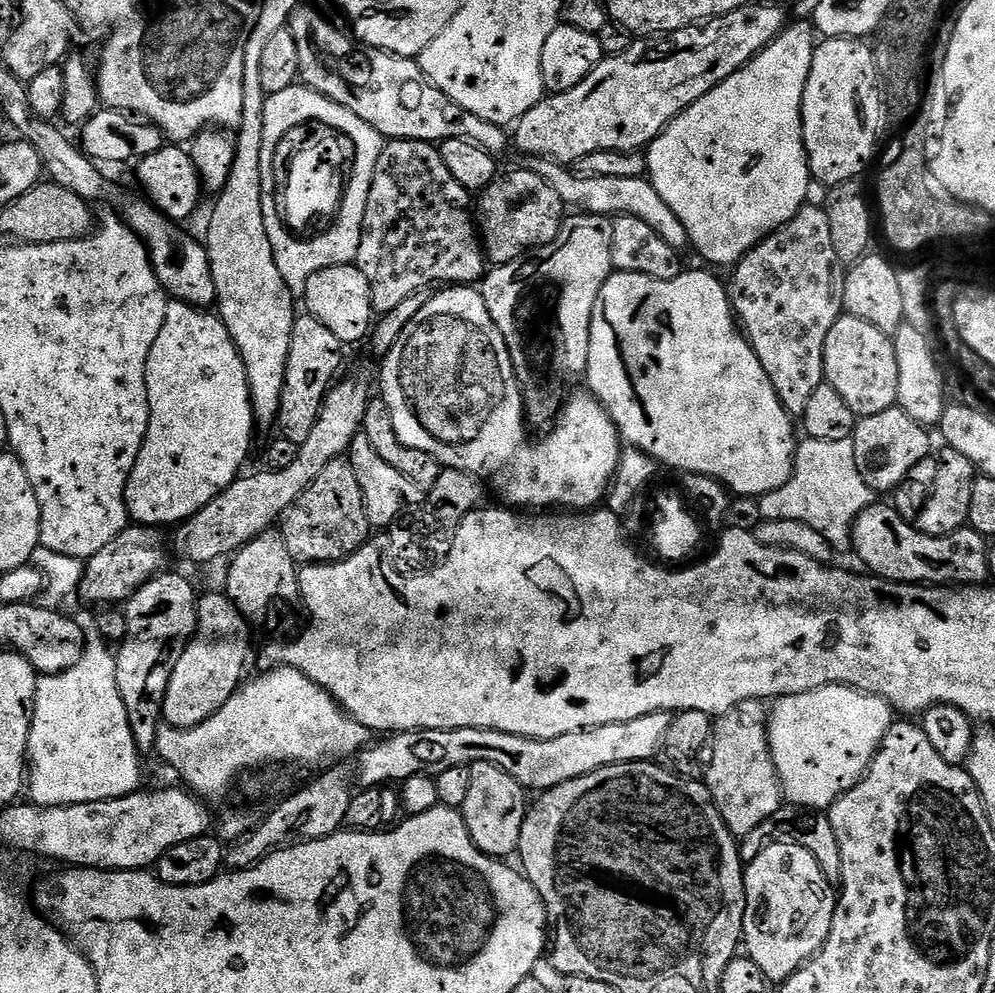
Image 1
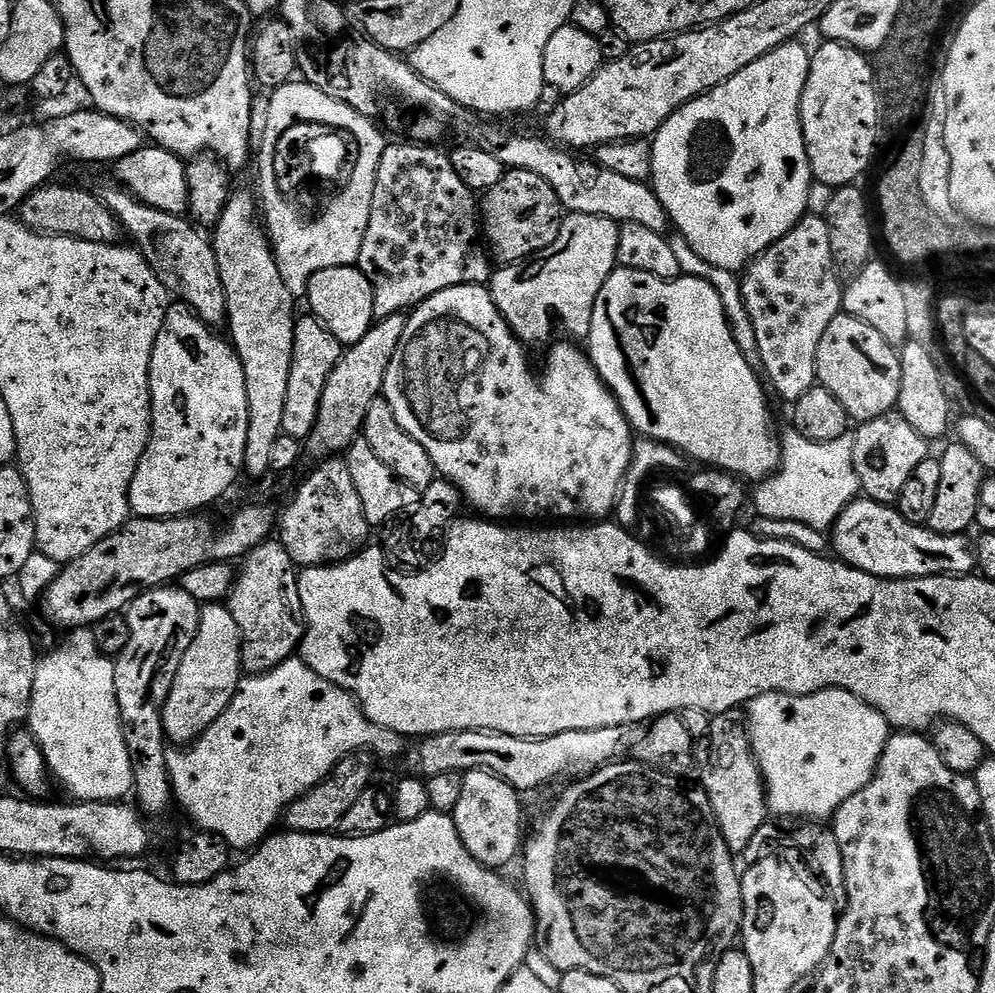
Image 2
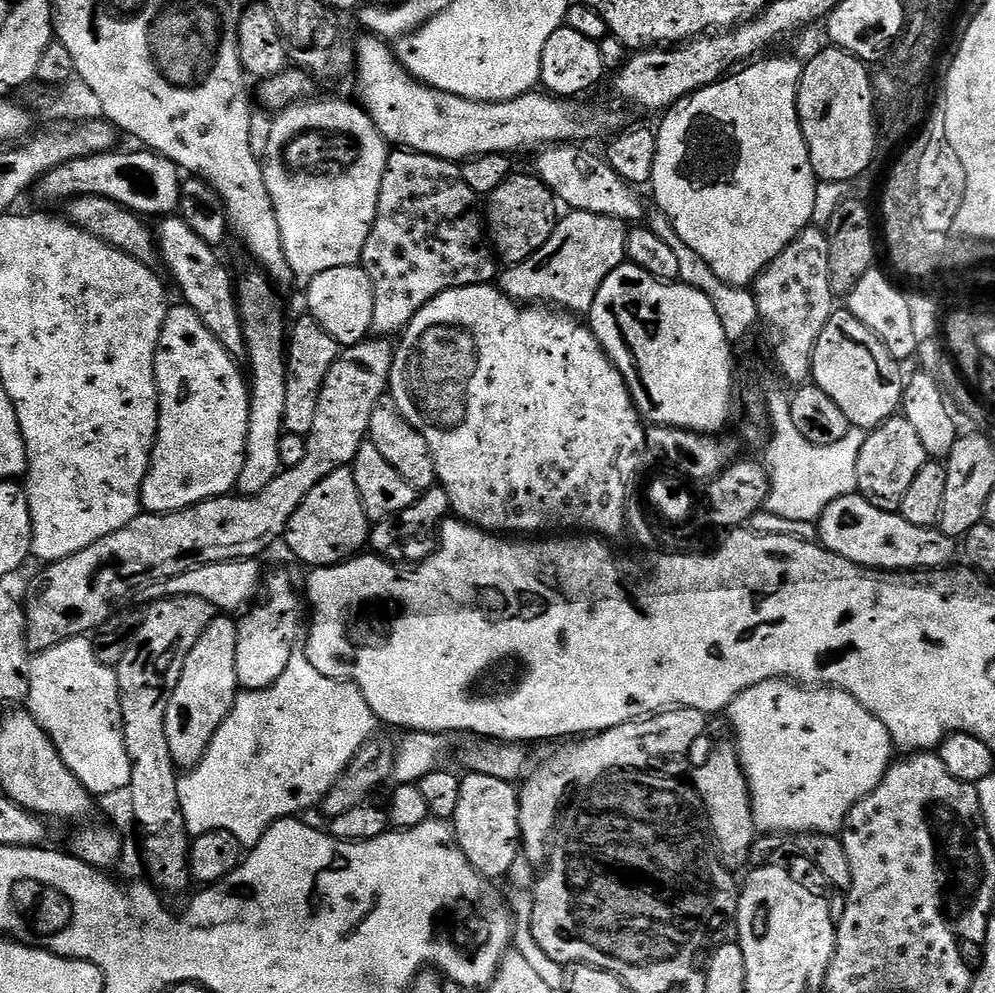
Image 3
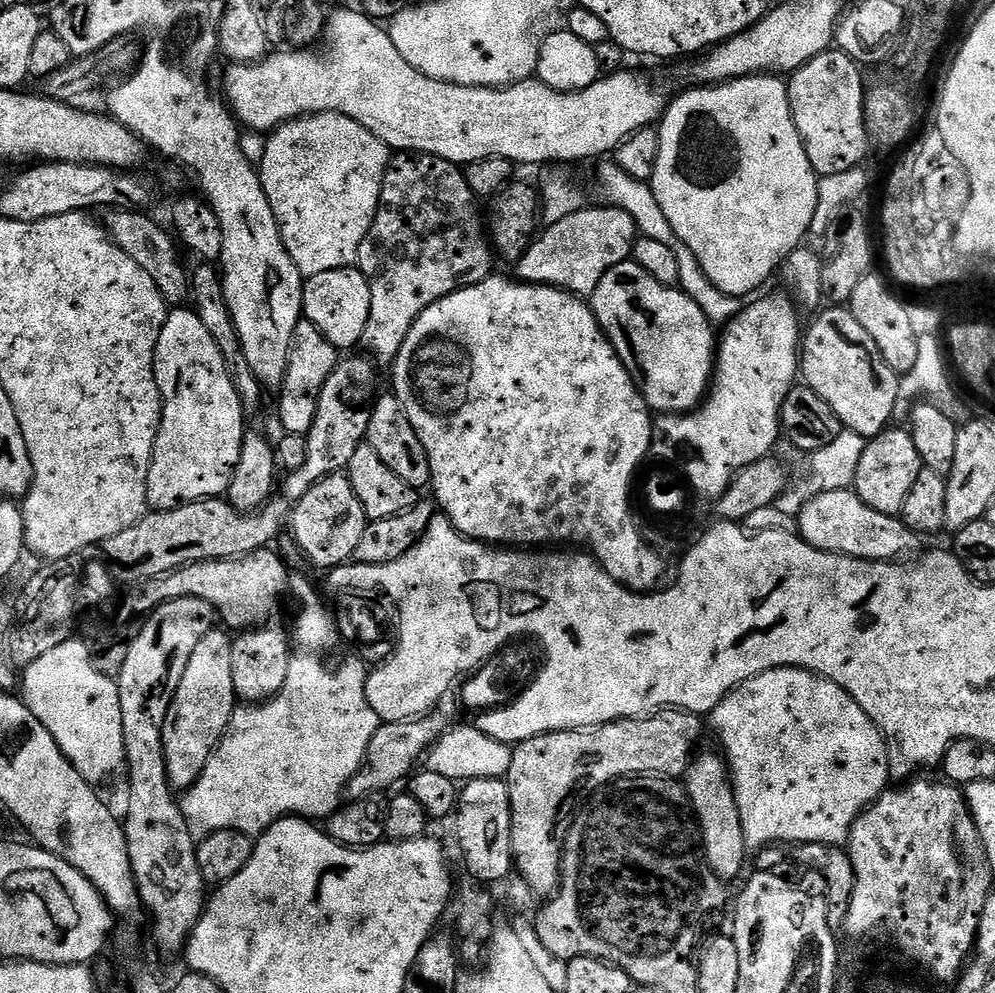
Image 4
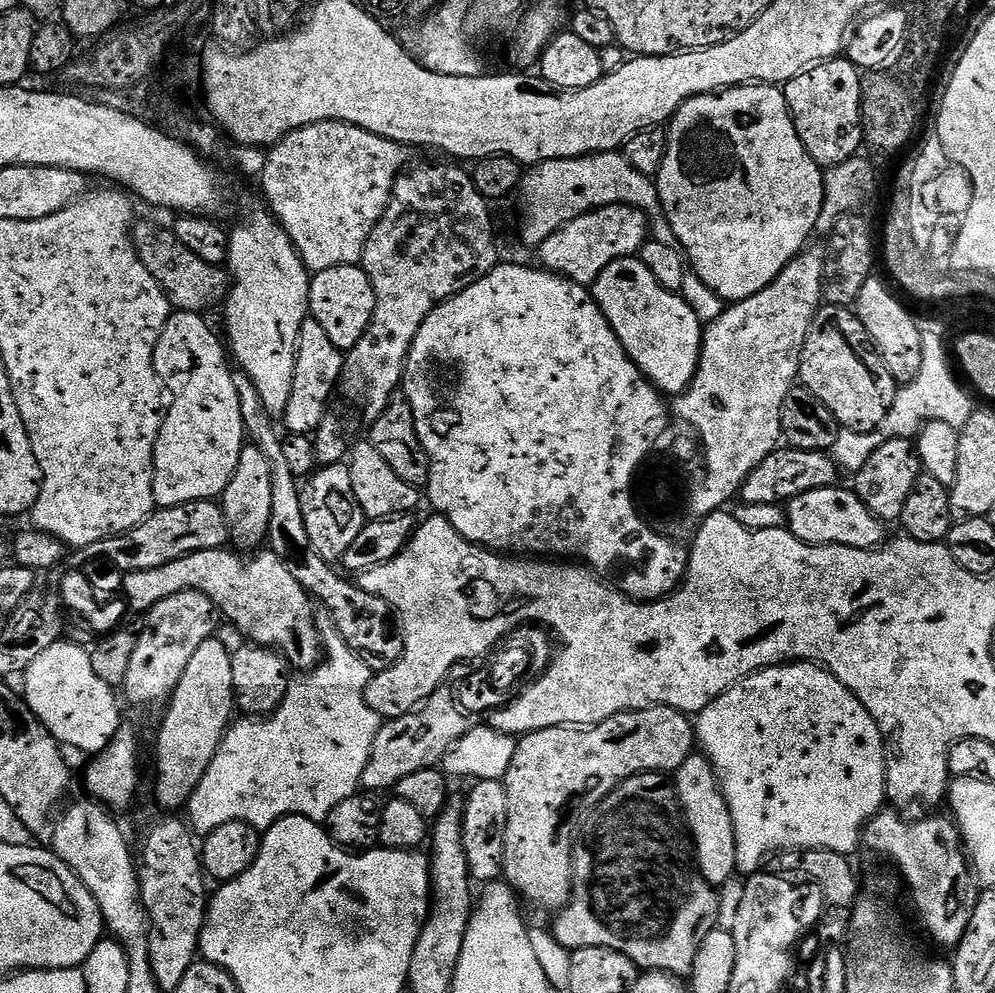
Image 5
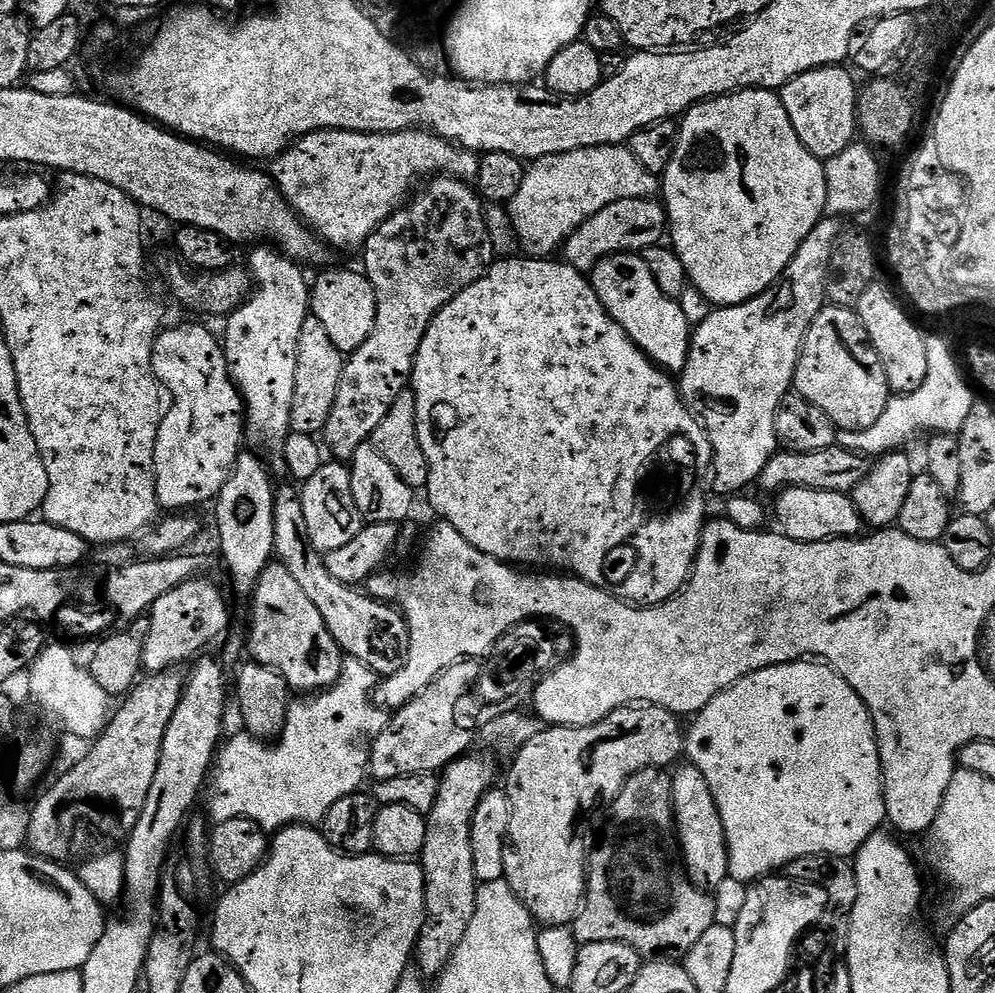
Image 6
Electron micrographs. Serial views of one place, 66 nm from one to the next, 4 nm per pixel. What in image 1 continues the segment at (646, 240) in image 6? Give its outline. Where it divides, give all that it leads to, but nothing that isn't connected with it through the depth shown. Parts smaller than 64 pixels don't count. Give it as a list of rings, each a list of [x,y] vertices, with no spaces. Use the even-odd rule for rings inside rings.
[[[572,214],[565,219],[557,237],[544,248],[536,249],[527,258],[493,267],[485,275],[482,295],[486,310],[490,310],[490,318],[494,318],[494,326],[498,326],[510,350],[514,374],[524,395],[524,415],[533,429],[547,429],[555,425],[570,393],[577,387],[575,384],[585,379],[590,358],[590,322],[594,302],[598,302],[598,294],[613,271],[611,219]]]

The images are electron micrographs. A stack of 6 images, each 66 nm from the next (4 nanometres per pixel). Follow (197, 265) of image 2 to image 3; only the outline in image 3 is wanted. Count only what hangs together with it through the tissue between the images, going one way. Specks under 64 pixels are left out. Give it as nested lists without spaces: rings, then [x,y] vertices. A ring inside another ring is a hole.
[[[164,218],[155,225],[154,239],[158,249],[159,259],[164,260],[172,280],[178,291],[184,295],[183,303],[198,318],[202,318],[202,326],[218,338],[218,342],[231,354],[237,362],[247,361],[248,347],[244,338],[244,323],[240,318],[240,308],[236,298],[237,285],[234,276],[228,273],[226,265],[220,261],[220,252],[212,248],[186,222],[179,218]]]

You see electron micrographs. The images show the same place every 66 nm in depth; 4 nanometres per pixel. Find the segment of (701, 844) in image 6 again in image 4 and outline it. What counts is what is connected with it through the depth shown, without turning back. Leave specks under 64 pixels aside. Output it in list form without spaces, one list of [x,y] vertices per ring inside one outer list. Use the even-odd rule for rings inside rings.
[[[719,751],[693,755],[684,771],[682,783],[688,791],[688,801],[696,813],[700,825],[702,847],[708,858],[708,865],[714,874],[725,882],[731,882],[744,868],[744,859],[750,856],[746,834],[742,834],[742,818],[738,814],[738,802],[734,798],[732,777],[728,775],[728,762]]]

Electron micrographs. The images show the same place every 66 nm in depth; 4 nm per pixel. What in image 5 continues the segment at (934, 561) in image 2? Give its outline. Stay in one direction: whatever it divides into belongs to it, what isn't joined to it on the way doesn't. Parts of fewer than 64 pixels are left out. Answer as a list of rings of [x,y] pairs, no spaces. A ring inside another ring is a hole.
[[[851,487],[810,490],[786,504],[786,527],[803,544],[841,544],[851,548],[879,548],[885,543],[885,521],[880,520],[856,496]]]

